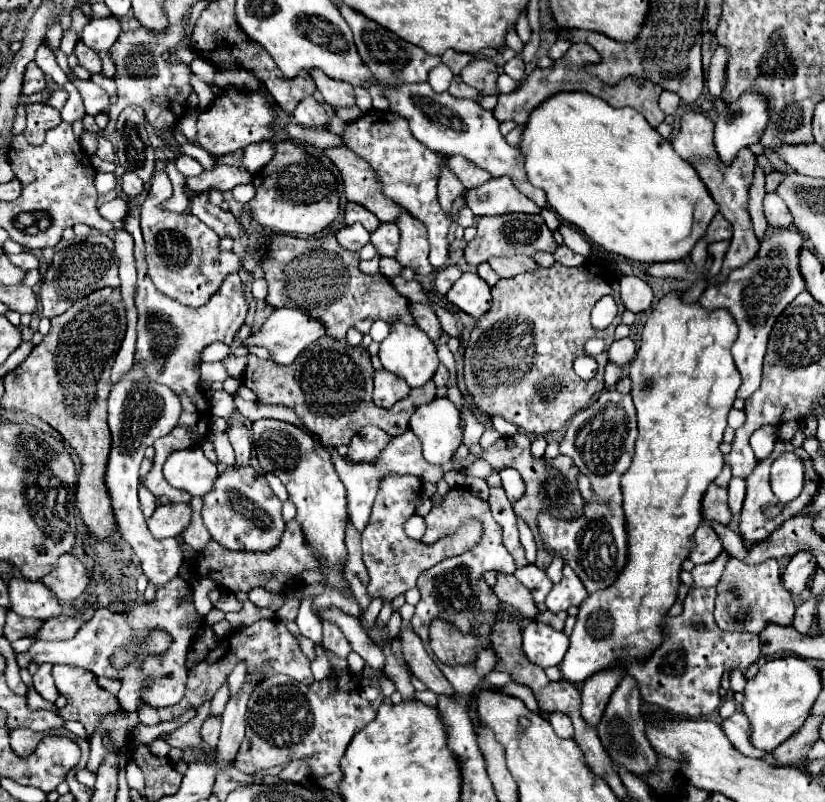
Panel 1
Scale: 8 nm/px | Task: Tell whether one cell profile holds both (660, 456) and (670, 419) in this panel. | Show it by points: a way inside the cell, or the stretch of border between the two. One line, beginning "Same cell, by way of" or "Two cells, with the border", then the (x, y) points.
Same cell, by way of (667, 438)

